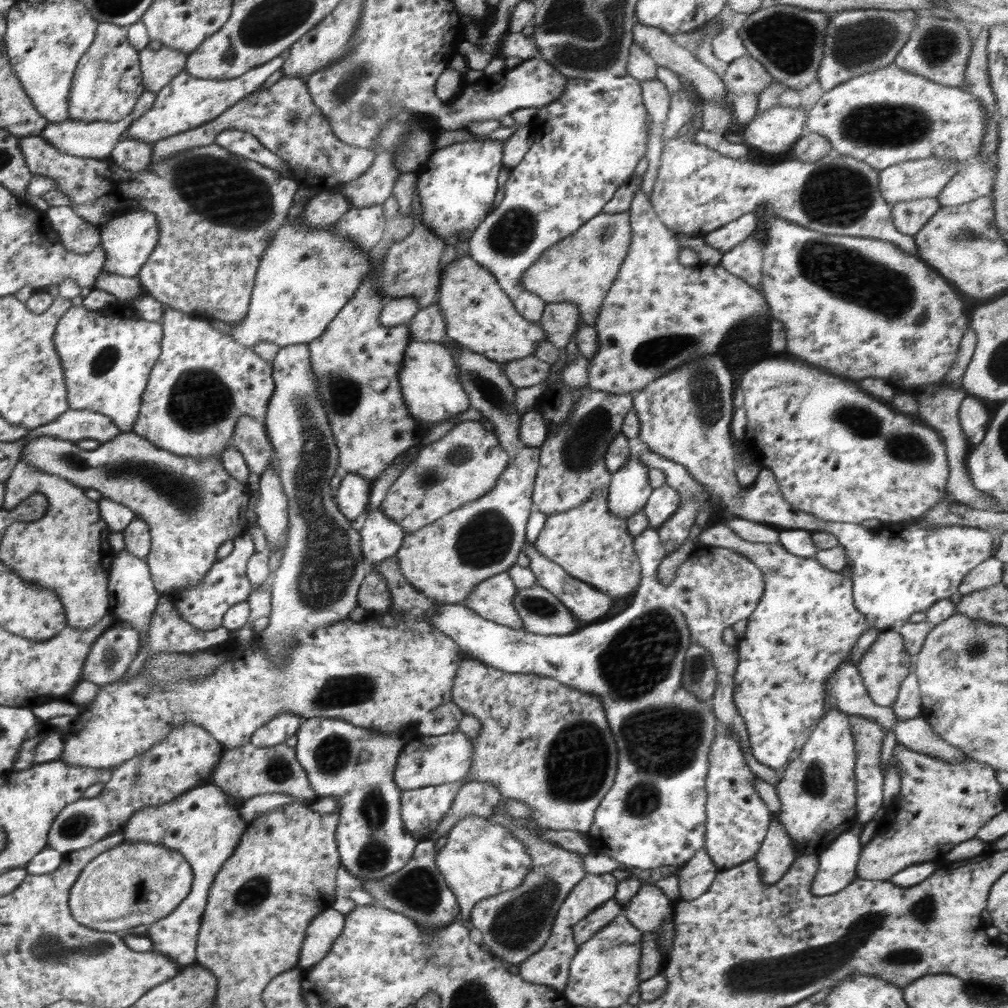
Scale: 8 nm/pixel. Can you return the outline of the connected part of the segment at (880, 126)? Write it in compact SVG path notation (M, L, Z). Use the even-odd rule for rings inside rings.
M894 63L828 90L812 106L807 119L808 130L828 139L834 154L851 156L880 171L899 162L931 156L960 162L961 166L981 151L986 125L987 117L984 116L982 103L972 94L960 90L960 87L936 84L924 76L906 72Z

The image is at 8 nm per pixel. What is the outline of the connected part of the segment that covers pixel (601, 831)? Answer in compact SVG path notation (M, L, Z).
M666 483L652 490L643 506L647 529L633 538L634 551L641 565L641 584L635 590L632 604L607 621L587 624L570 634L534 634L489 622L464 604L444 604L426 615L430 626L453 639L467 658L475 658L504 672L555 678L564 686L599 696L617 746L618 766L615 781L596 808L594 824L586 835L594 851L604 853L620 864L642 870L678 866L676 875L705 843L707 758L718 726L709 707L709 700L716 690L717 675L711 654L703 646L691 642L688 624L673 605L670 588L658 579L658 568L667 559L657 528L680 505L679 493Z

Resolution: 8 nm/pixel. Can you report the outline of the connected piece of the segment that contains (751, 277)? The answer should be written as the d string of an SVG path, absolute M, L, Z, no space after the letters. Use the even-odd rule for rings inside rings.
M754 234L728 249L721 258L722 265L728 272L743 278L755 289L760 287L762 276L762 259L765 243Z

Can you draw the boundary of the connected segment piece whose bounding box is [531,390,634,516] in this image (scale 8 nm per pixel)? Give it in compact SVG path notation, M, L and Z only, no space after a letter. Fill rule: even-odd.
M588 390L575 402L565 423L553 431L547 431L531 494L535 508L547 516L552 516L576 508L583 502L588 502L593 496L593 492L597 492L597 490L605 488L609 490L611 474L605 465L605 454L614 437L621 432L624 417L633 409L633 402L631 394Z

